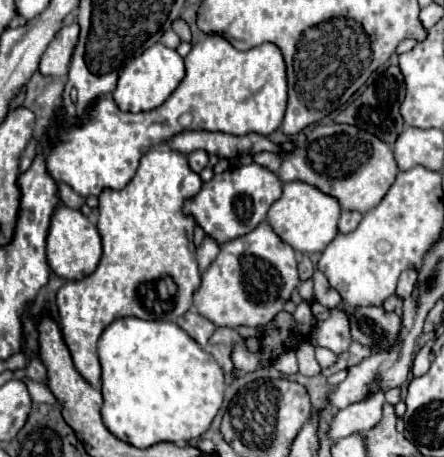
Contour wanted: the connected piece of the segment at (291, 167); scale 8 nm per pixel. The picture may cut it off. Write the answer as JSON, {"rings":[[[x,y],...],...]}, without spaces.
{"rings":[[[328,124],[316,126],[308,134],[306,144],[298,152],[286,156],[286,162],[282,162],[280,166],[278,178],[282,182],[306,182],[320,192],[336,198],[342,210],[366,214],[386,196],[396,174],[398,164],[394,162],[394,154],[386,146],[386,142],[374,138],[372,134],[366,134],[364,130],[358,130],[356,126]]]}

